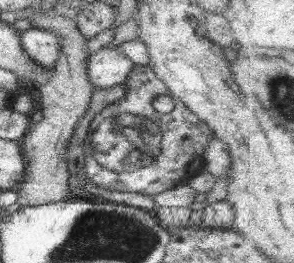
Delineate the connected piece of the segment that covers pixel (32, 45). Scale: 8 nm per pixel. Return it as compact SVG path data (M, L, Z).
M30 28L20 38L26 53L42 67L52 69L58 63L62 38L54 32Z

